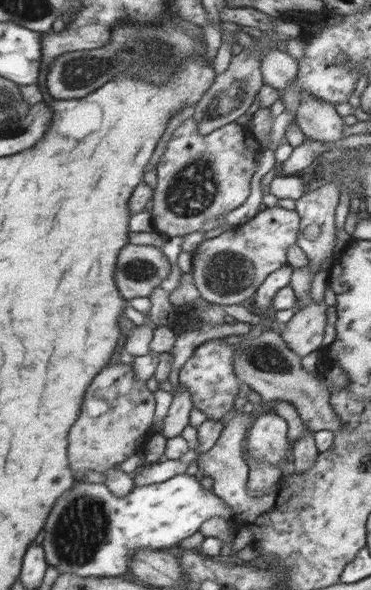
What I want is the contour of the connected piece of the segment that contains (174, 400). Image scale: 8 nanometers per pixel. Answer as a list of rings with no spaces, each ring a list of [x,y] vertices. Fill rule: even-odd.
[[[180,384],[171,395],[170,407],[162,420],[162,427],[157,431],[157,434],[162,434],[165,438],[181,435],[181,431],[188,426],[190,410],[193,407],[190,393],[180,387]]]

